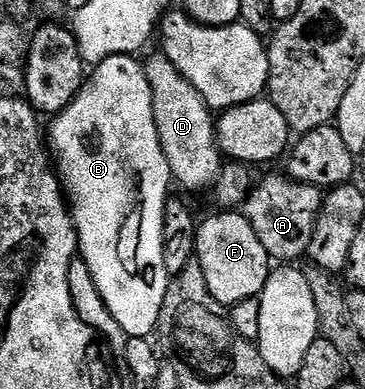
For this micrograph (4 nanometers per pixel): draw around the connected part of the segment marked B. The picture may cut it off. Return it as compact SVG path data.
M116 55L93 66L91 73L94 74L91 77L89 74L83 80L82 90L72 99L70 106L51 120L54 122L51 123L50 129L48 125L48 149L56 162L56 172L62 186L62 192L68 202L70 215L74 219L74 229L78 232L78 253L81 260L88 263L88 271L92 271L92 279L96 279L96 287L100 289L100 295L104 299L108 311L112 311L116 323L120 323L120 327L124 327L127 338L149 338L157 330L158 320L164 307L166 288L170 286L172 280L171 273L164 267L164 207L168 200L166 192L169 191L170 185L172 186L172 178L168 159L164 155L156 131L156 121L152 111L151 87L146 78L143 62L141 60L138 62L138 60L139 58L134 55Z

